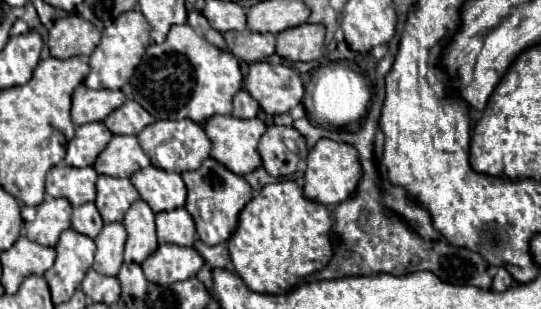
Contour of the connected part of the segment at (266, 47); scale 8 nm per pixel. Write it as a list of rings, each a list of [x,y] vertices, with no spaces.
[[[249,29],[227,31],[225,41],[229,51],[247,63],[263,61],[275,53],[275,35],[271,33],[255,33]]]

